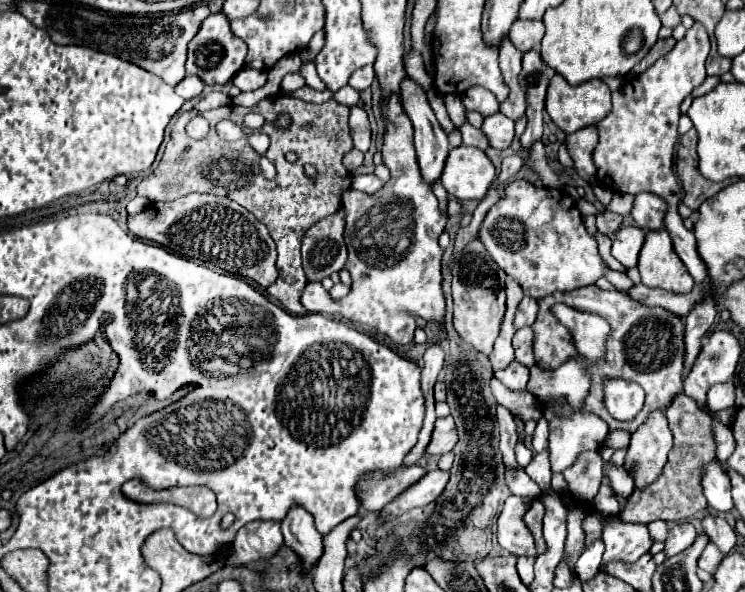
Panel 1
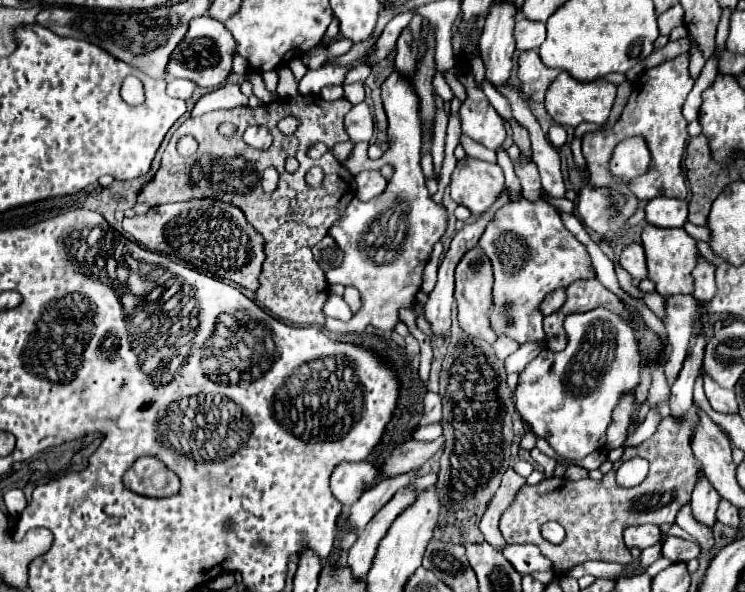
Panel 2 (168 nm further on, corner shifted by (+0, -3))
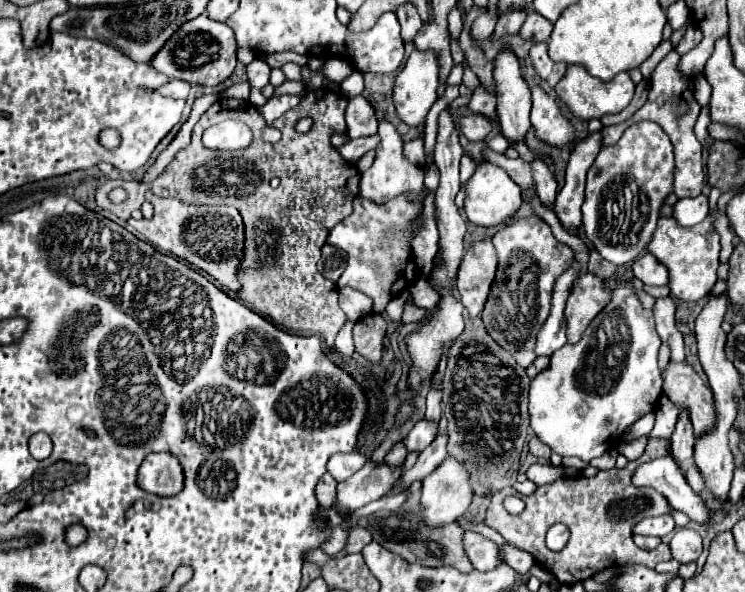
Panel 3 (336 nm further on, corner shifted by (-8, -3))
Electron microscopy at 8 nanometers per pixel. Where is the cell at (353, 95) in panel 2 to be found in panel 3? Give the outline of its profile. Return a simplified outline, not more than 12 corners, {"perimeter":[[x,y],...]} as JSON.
{"perimeter":[[352,71],[342,83],[344,97],[356,97],[364,89],[362,73]]}

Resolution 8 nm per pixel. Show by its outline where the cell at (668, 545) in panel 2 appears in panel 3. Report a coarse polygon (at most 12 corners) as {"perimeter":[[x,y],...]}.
{"perimeter":[[680,529],[670,541],[678,563],[698,561],[702,537]]}

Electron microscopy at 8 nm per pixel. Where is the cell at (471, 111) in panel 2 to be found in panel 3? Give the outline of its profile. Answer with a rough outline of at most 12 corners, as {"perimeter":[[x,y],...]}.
{"perimeter":[[466,115],[460,129],[468,141],[482,141],[490,133],[490,119]]}

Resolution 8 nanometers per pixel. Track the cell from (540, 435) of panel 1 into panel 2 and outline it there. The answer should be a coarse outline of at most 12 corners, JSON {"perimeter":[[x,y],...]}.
{"perimeter":[[534,447],[532,459],[544,469],[546,477],[554,477],[556,461]]}

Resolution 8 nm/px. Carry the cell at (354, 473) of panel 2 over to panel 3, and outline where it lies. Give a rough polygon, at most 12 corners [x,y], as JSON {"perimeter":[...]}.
{"perimeter":[[358,451],[336,453],[328,473],[336,481],[352,477],[366,457]]}

